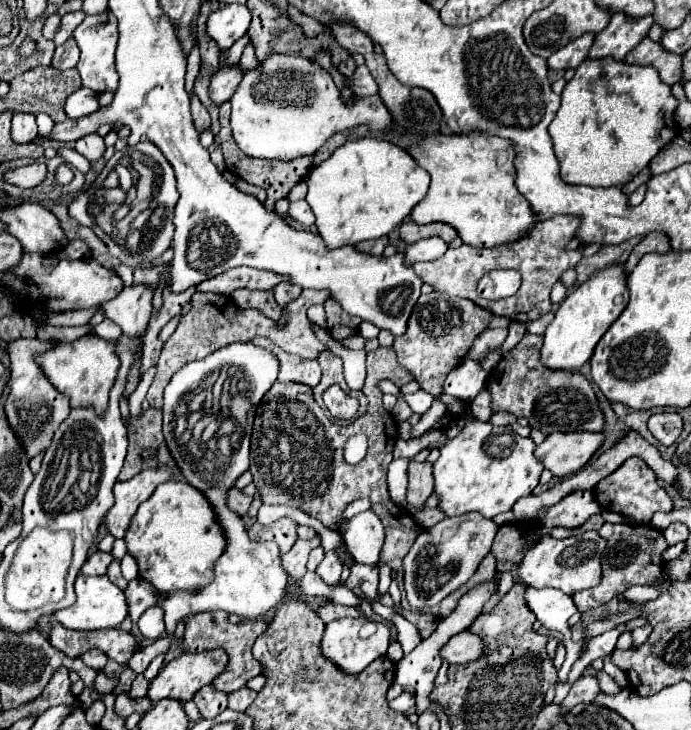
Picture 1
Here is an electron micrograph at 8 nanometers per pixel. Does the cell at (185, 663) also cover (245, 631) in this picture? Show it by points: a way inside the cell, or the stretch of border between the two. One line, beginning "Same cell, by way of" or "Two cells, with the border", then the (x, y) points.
Two cells, with the border (184, 653), (197, 654), (213, 649), (222, 649), (226, 652), (229, 658), (228, 665), (221, 674), (218, 674), (217, 678), (214, 678), (212, 685)

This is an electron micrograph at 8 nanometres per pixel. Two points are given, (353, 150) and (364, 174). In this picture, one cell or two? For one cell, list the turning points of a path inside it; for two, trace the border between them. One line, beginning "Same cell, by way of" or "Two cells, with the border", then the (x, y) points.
Same cell, by way of (359, 171)

